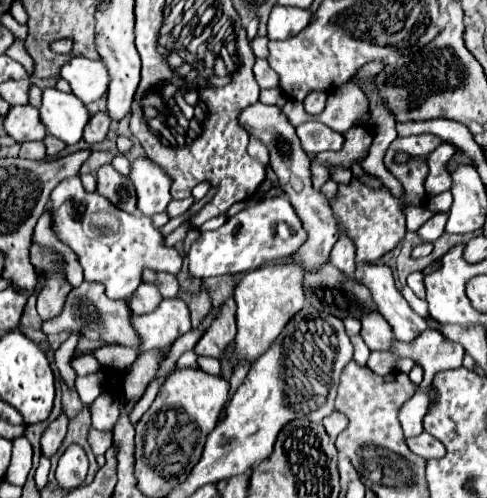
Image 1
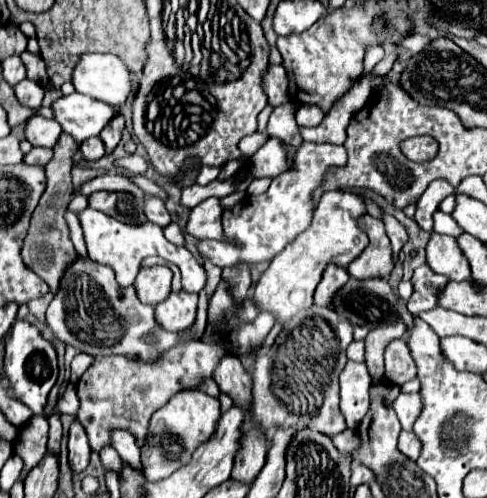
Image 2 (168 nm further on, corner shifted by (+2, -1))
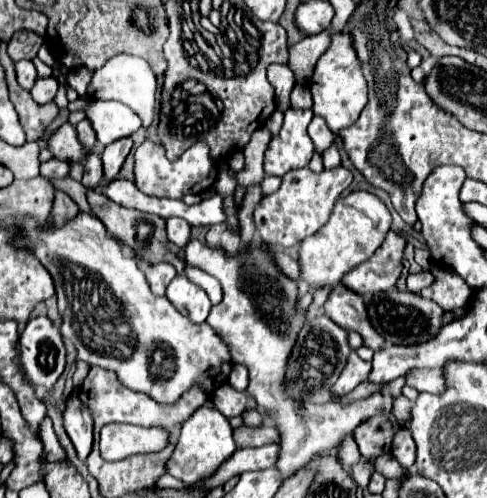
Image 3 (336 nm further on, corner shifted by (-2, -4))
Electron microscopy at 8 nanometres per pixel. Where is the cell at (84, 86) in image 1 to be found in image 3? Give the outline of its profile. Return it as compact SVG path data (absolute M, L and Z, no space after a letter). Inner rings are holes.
M116 54L112 56L102 68L98 68L88 84L88 96L102 98L102 100L118 100L132 108L140 118L144 126L150 126L154 118L154 106L156 106L156 76L150 70L148 62L138 56L130 54Z

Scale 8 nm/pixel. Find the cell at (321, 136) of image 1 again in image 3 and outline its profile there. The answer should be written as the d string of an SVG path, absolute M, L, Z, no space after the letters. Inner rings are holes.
M306 166L286 172L282 176L280 188L264 196L260 204L254 208L252 220L260 238L270 248L288 248L298 244L302 238L314 234L320 226L324 226L334 202L350 186L350 182L352 182L352 172L344 166L336 166L332 170L322 170L322 172L312 172Z

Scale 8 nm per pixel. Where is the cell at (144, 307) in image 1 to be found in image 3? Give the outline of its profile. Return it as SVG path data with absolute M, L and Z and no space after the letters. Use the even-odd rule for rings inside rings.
M152 264L144 272L146 272L146 280L150 284L152 294L156 296L164 296L168 284L176 278L176 270L170 264Z

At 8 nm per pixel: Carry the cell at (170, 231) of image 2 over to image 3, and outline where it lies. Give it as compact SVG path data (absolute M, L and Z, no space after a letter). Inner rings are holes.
M190 238L184 252L186 260L192 266L198 266L200 270L212 274L222 284L222 302L214 306L206 322L228 345L232 360L248 368L250 384L246 390L250 396L254 396L258 410L264 412L264 416L272 420L274 428L280 432L280 456L276 468L282 478L288 478L302 470L314 454L336 446L342 434L352 432L362 420L368 420L374 414L388 414L392 410L392 400L402 392L406 378L396 378L380 394L352 402L348 406L318 405L308 401L298 403L288 398L282 386L286 358L290 356L304 318L294 314L294 302L298 296L296 282L280 276L280 270L274 266L274 260L266 250L268 246L262 244L240 252L236 258L226 258L220 250L212 250L196 238Z

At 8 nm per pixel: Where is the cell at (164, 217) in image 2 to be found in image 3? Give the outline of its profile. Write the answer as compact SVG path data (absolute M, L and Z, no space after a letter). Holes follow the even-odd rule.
M166 218L166 230L168 230L168 240L178 244L180 248L186 246L190 240L190 224L182 218Z

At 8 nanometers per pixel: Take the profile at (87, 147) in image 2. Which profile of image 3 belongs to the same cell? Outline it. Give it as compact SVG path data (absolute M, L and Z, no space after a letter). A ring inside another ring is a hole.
M92 152L84 160L84 178L82 184L88 188L98 188L102 180L102 160L98 152Z

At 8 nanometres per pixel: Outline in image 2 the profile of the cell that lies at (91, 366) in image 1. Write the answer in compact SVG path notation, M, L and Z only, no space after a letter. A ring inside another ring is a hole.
M190 341L182 343L162 355L158 363L140 363L126 357L102 357L86 369L77 384L80 399L78 421L84 425L92 451L100 453L102 447L112 445L112 429L126 429L134 435L136 445L144 447L148 439L150 417L158 407L164 407L172 395L186 389L198 389L204 379L210 379L218 359L230 351L224 343Z

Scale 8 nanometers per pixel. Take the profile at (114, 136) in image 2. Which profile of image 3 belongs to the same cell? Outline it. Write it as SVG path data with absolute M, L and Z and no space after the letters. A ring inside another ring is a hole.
M130 136L120 138L120 140L116 140L116 142L112 142L110 146L104 148L102 162L104 162L104 176L106 176L108 182L116 178L116 174L118 174L122 162L124 162L124 158L128 156L130 148L132 148L132 138Z

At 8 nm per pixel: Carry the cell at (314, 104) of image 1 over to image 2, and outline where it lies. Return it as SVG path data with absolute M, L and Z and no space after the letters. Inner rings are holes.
M302 105L296 113L296 123L300 127L316 127L318 123L322 123L322 119L324 119L324 113L314 105Z

